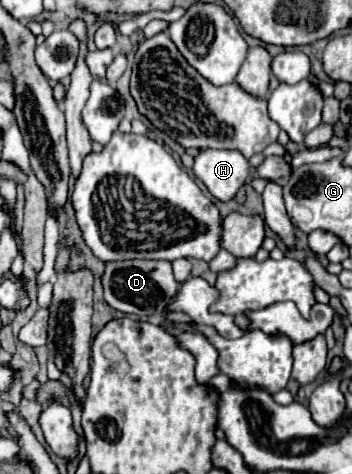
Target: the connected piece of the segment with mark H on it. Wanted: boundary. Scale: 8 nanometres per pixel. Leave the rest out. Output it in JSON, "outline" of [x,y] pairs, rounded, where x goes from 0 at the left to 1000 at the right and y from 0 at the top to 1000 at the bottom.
{"outline":[[[571,316],[571,325],[554,333],[548,367],[588,392],[605,418],[628,426],[651,426],[668,418],[673,401],[707,376],[707,338],[673,316]]]}

